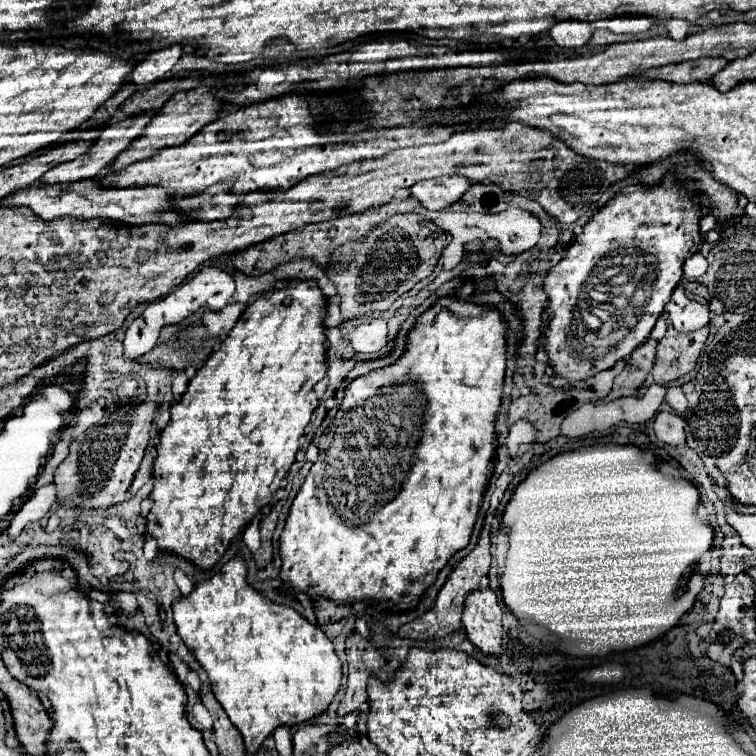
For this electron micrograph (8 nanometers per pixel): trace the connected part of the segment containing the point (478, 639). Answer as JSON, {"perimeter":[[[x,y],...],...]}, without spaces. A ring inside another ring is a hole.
{"perimeter":[[[491,587],[475,589],[465,597],[463,627],[467,631],[467,639],[483,653],[501,653],[501,617],[503,611],[499,607],[497,593]]]}

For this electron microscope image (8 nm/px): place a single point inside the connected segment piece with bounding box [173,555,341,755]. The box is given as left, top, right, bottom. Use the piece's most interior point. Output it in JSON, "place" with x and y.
{"place":[268,666]}

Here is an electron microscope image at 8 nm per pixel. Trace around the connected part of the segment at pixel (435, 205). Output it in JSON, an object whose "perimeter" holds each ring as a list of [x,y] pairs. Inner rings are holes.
{"perimeter":[[[445,175],[435,179],[417,181],[411,185],[411,197],[415,197],[425,209],[429,211],[441,211],[455,201],[461,199],[461,195],[469,189],[469,181],[461,175]]]}

